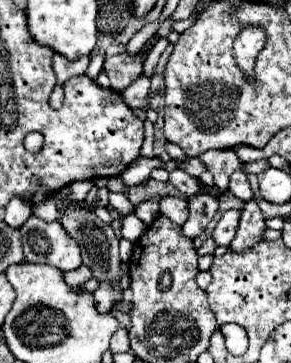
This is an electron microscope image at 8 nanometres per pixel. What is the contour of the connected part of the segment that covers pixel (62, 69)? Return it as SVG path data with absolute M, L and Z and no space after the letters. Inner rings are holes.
M54 54L52 58L52 68L56 72L56 78L58 78L58 84L64 84L68 78L72 76L80 76L86 72L88 68L88 62L90 58L88 56L82 56L78 60L66 60L62 54Z

